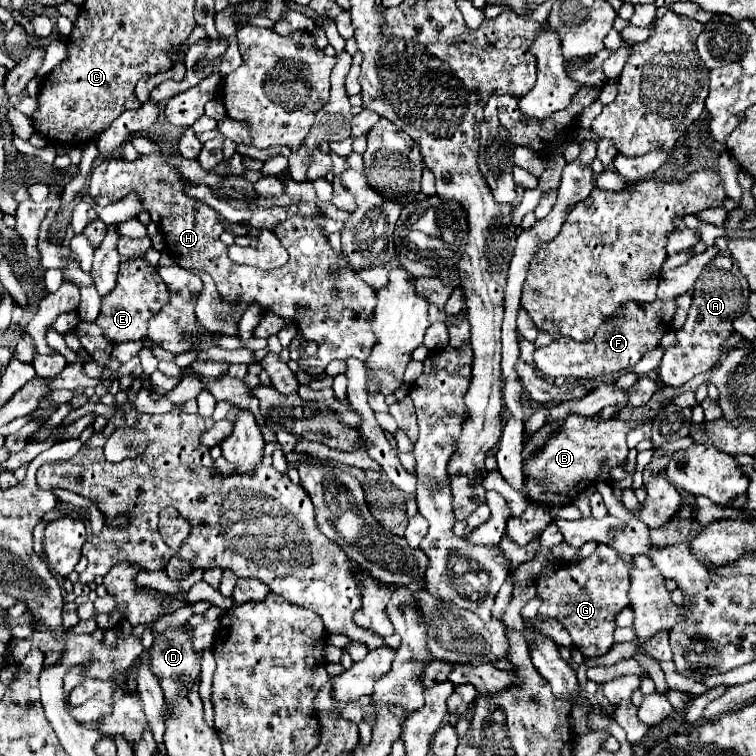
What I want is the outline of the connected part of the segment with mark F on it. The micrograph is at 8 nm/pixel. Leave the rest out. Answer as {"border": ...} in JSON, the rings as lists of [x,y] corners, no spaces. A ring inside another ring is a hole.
{"border":[[[654,300],[652,304],[626,302],[618,312],[618,320],[604,324],[596,336],[588,342],[576,342],[566,336],[556,336],[556,340],[534,352],[536,372],[544,378],[578,378],[588,380],[602,374],[614,374],[624,368],[634,366],[648,350],[660,344],[660,336],[672,330],[670,322],[676,312],[674,300]]]}

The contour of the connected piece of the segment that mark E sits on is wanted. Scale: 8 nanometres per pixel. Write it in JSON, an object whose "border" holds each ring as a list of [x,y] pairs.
{"border":[[[132,258],[120,264],[114,290],[102,296],[102,308],[96,324],[102,328],[104,338],[112,344],[142,340],[148,330],[148,320],[154,318],[164,308],[164,304],[168,304],[168,288],[158,276],[158,266],[152,266],[144,258]]]}

